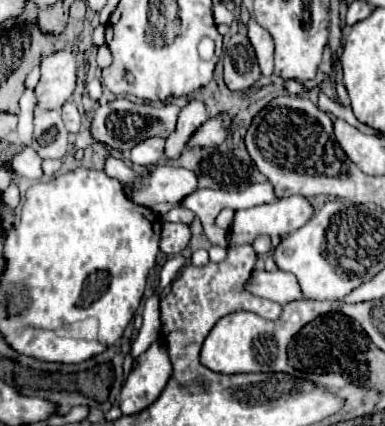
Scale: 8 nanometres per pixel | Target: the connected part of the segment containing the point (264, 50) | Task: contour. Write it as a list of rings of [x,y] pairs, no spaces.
[[[252,18],[248,20],[246,26],[248,26],[248,38],[254,46],[261,74],[272,76],[272,70],[274,70],[274,42],[272,42],[272,36]]]

